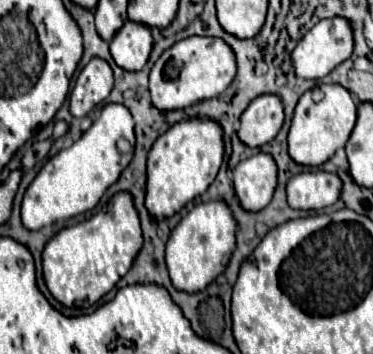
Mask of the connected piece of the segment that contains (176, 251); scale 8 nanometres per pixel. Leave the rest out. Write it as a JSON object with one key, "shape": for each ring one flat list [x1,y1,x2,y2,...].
{"shape":[[210,200,196,204,172,230,166,244,166,266,172,284,184,292,204,290,224,268,228,266,236,248,236,220,230,206,222,200]]}

